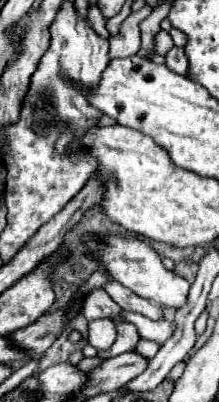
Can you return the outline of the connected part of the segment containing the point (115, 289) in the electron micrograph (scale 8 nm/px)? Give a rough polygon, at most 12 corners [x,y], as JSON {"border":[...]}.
{"border":[[109,279],[103,289],[121,307],[149,319],[163,311],[131,289]]}

